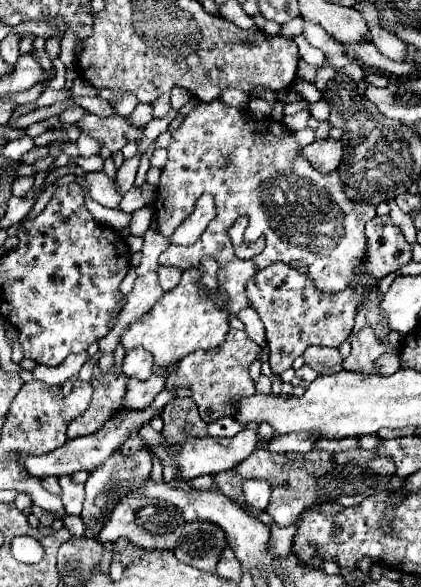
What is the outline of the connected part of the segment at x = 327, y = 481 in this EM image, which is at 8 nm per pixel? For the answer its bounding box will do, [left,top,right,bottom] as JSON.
[212,449,396,527]

